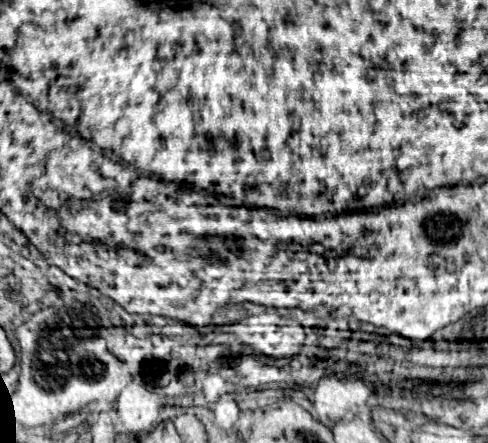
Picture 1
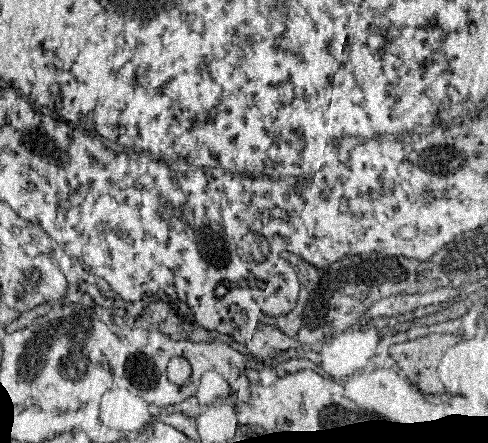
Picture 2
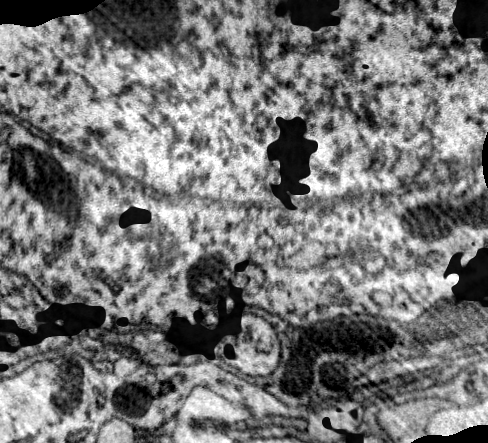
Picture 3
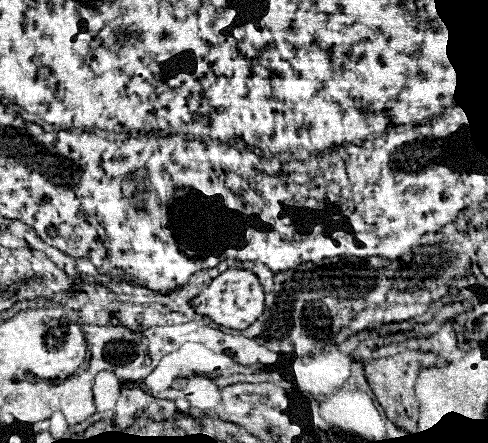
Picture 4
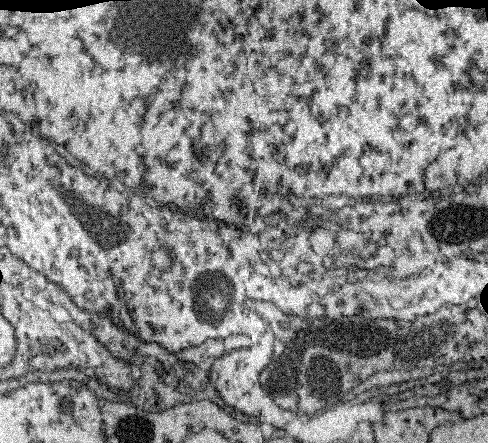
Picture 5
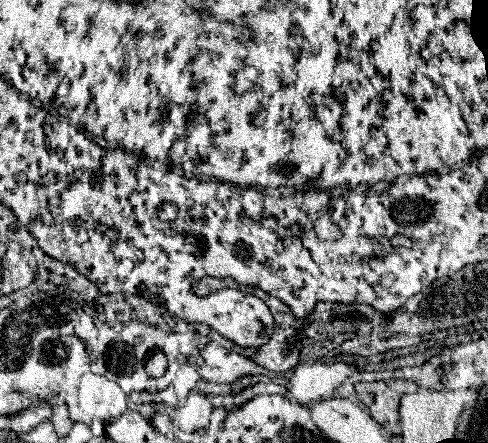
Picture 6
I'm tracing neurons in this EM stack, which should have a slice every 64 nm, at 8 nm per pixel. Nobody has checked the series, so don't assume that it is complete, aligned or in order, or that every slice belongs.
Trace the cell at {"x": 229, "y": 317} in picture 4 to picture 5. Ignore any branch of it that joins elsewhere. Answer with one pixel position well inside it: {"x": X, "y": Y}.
{"x": 246, "y": 380}

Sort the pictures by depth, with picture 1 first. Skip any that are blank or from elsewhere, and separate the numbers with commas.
1, 6, 2, 3, 4, 5

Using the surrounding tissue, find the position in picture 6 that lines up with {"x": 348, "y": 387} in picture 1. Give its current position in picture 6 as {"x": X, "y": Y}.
{"x": 328, "y": 365}

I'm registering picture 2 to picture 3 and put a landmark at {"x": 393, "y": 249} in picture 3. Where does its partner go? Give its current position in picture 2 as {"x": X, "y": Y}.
{"x": 414, "y": 186}

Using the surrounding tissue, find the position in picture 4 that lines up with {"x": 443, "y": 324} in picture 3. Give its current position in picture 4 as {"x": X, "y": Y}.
{"x": 428, "y": 260}

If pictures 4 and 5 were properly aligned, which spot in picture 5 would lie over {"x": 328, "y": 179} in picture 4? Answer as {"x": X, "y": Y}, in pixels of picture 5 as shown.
{"x": 358, "y": 228}

